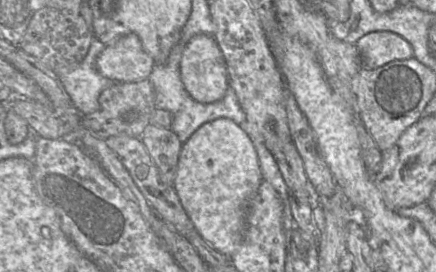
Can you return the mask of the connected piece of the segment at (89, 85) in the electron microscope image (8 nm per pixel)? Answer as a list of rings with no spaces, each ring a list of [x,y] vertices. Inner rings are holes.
[[[94,36],[83,62],[68,73],[57,74],[72,103],[82,115],[97,111],[100,107],[101,92],[117,83],[97,70],[97,57],[105,47],[106,45]]]

